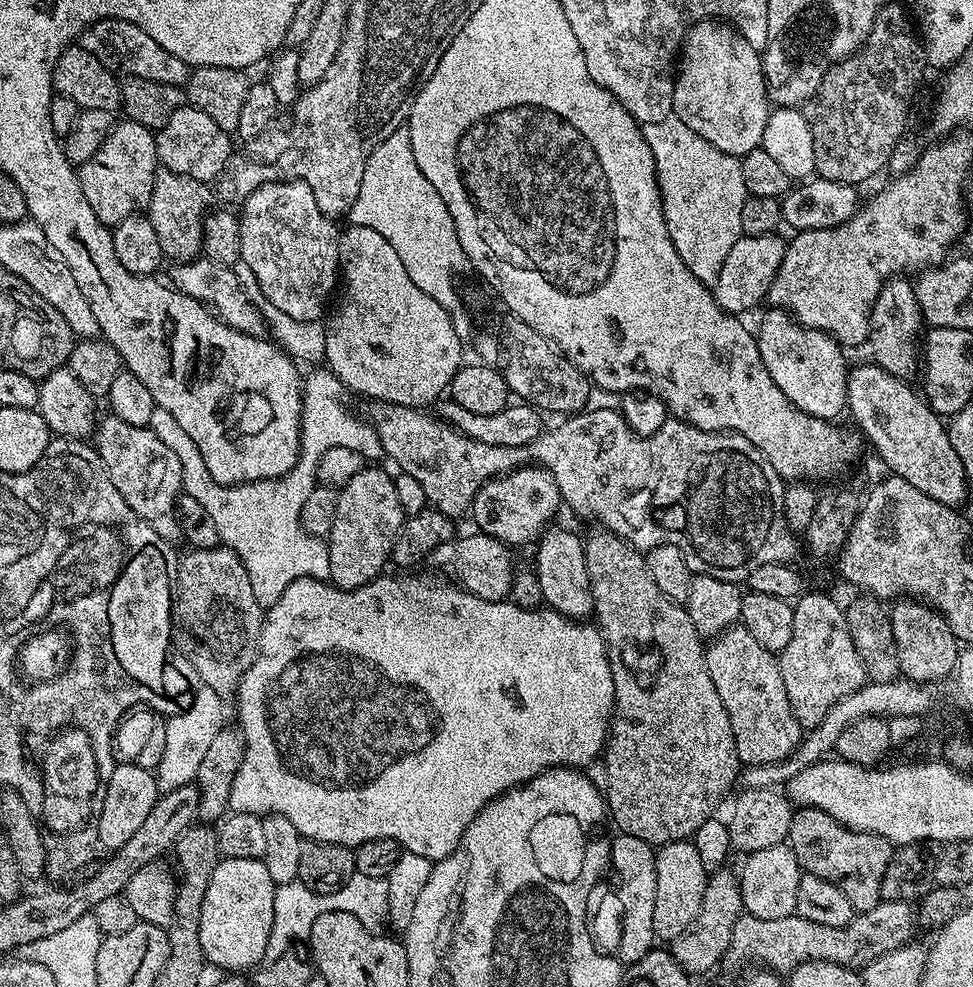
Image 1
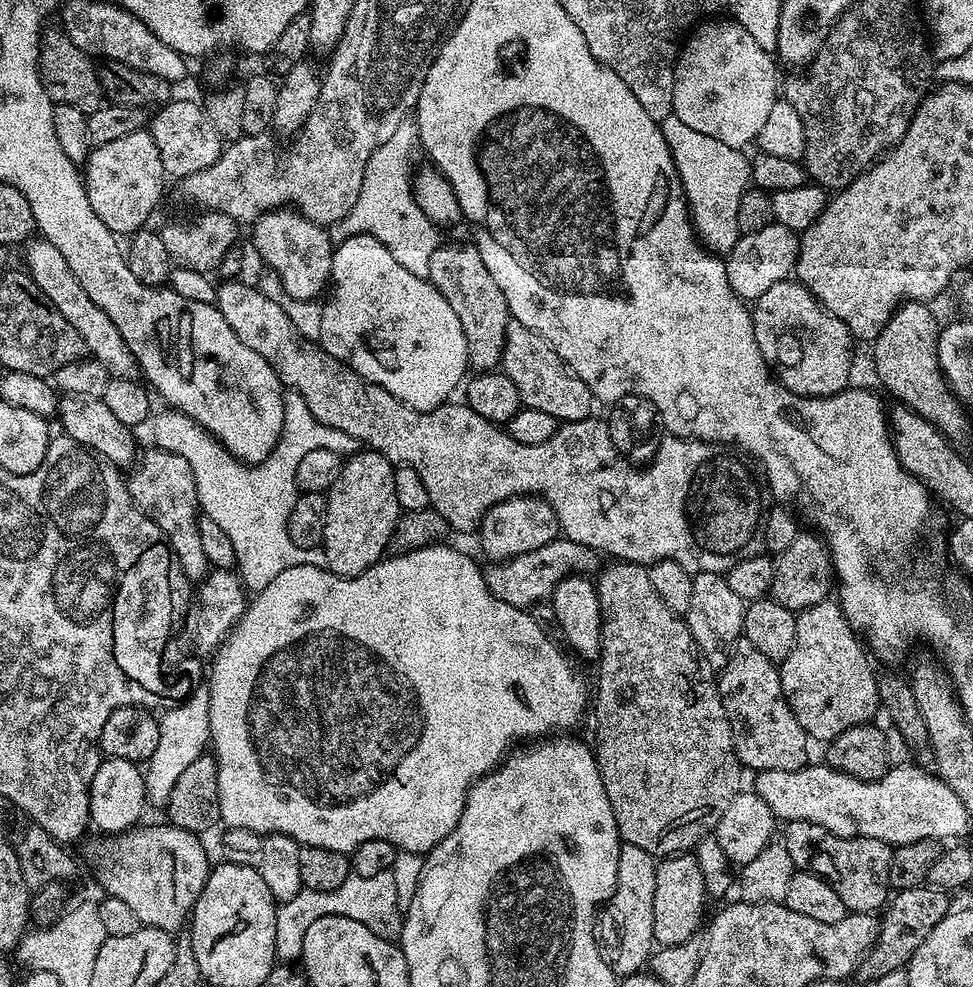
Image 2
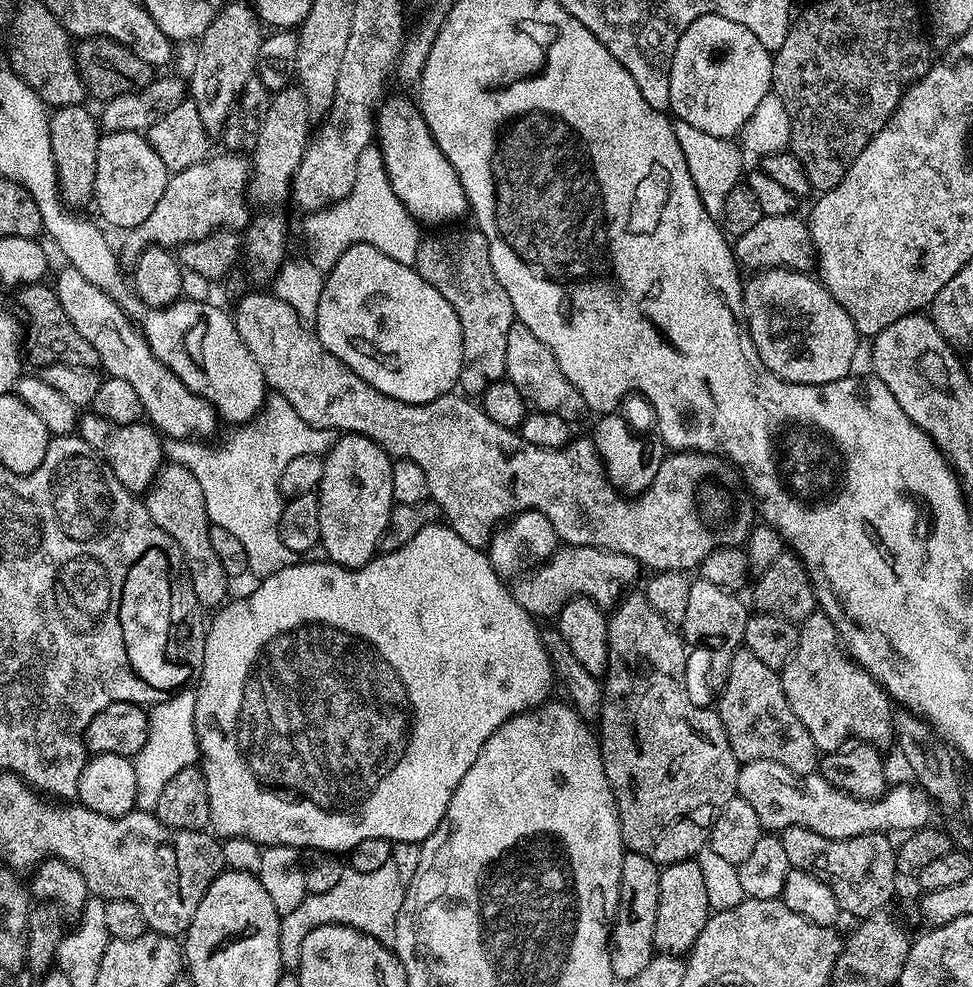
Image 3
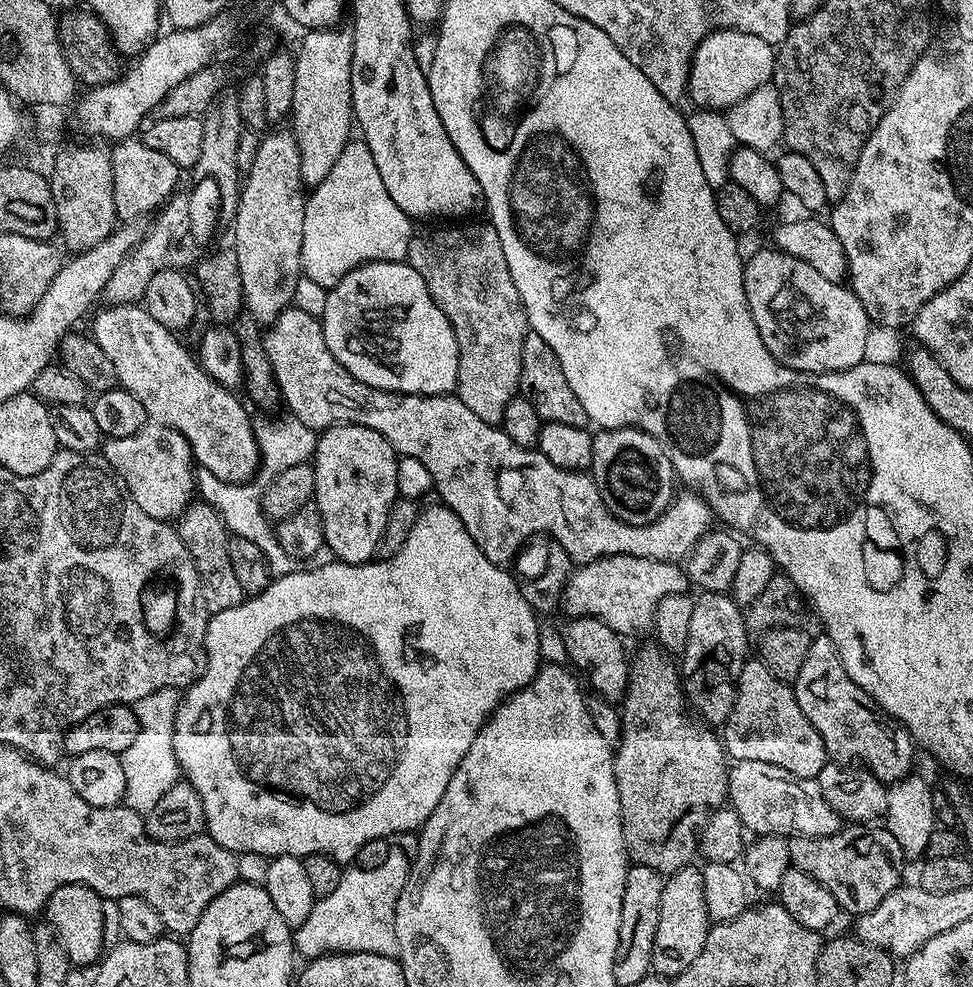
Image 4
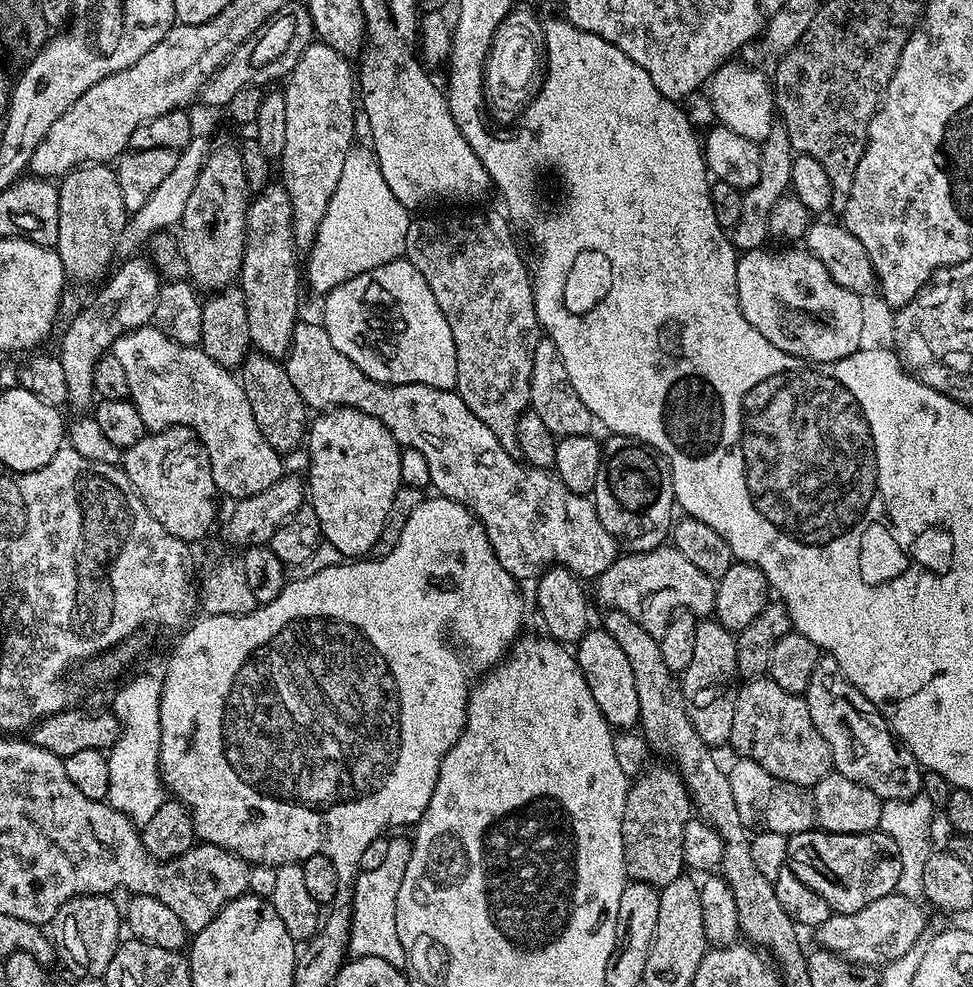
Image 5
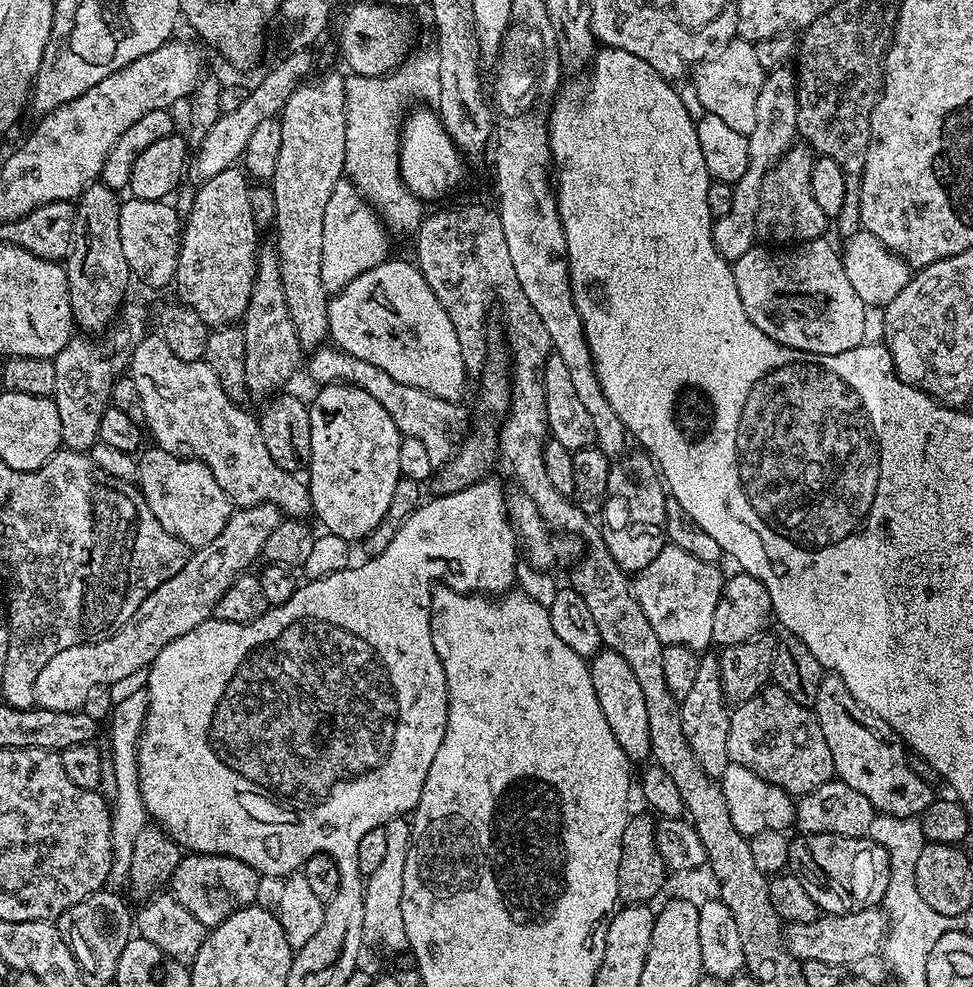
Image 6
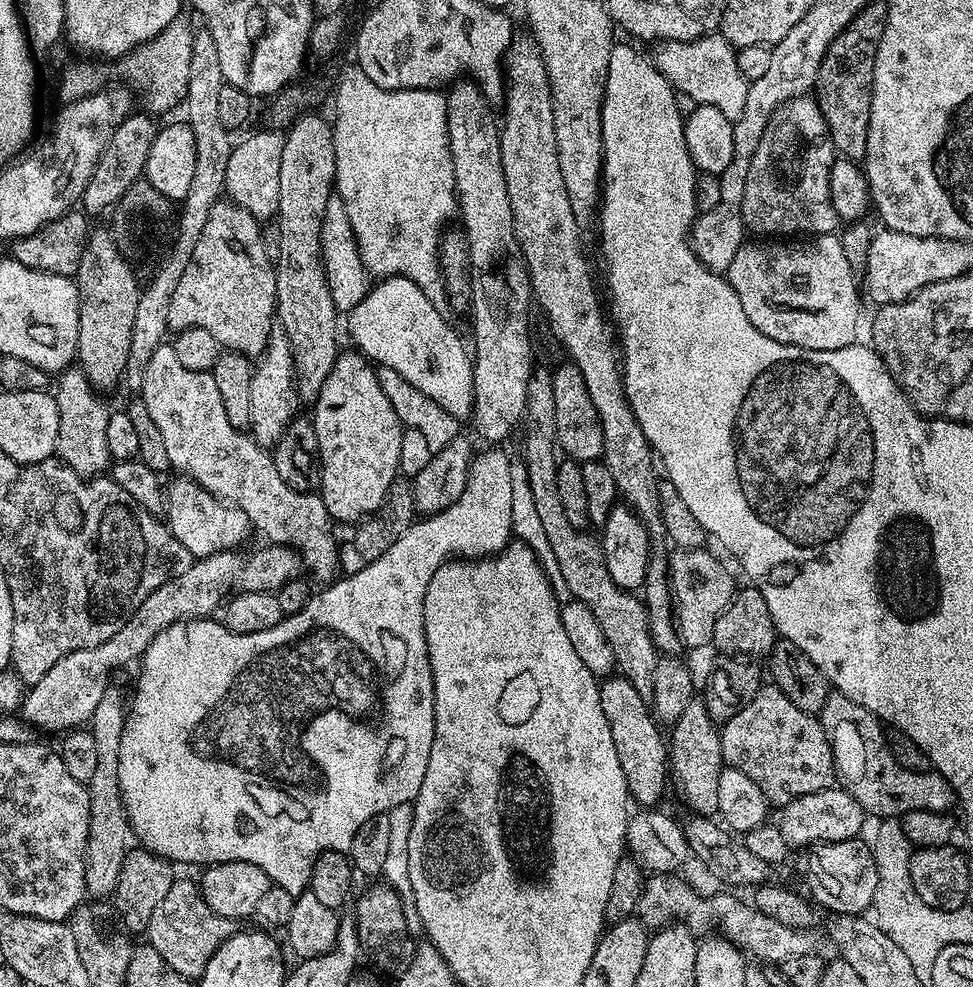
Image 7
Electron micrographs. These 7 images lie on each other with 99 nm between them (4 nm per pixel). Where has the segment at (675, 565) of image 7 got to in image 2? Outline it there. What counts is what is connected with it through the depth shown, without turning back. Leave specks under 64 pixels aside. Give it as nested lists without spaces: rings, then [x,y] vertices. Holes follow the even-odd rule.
[[[557,538],[532,552],[493,563],[493,568],[484,572],[484,580],[488,584],[488,589],[499,600],[515,608],[528,610],[531,609],[531,604],[536,604],[539,600],[547,601],[558,586],[558,582],[562,582],[566,577],[573,574],[595,573],[602,564],[599,559],[601,560],[601,557],[596,549],[587,548],[567,538]]]

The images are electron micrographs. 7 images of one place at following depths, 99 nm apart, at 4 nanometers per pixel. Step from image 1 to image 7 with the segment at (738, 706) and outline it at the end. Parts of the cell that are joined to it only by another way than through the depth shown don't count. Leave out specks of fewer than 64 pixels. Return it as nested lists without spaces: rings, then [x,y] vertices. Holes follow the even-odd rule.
[[[775,686],[761,687],[760,693],[740,713],[722,725],[720,728],[720,745],[722,746],[722,758],[725,765],[729,768],[742,770],[742,774],[746,774],[752,779],[754,786],[758,786],[758,790],[762,790],[762,794],[772,806],[783,806],[789,804],[794,798],[802,798],[802,794],[814,794],[823,788],[831,788],[837,779],[836,763],[832,757],[832,744],[829,742],[827,734],[824,733],[824,727],[820,725],[819,719],[811,712],[798,710],[798,706],[794,706],[794,702],[790,702],[790,698],[786,698],[786,694],[782,694],[780,689]]]

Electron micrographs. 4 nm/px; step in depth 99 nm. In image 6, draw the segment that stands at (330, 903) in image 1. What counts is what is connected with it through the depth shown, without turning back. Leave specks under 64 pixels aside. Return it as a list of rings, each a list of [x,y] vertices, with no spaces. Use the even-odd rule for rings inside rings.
[[[407,819],[389,820],[386,830],[386,859],[366,877],[365,890],[365,945],[381,944],[392,952],[404,953],[409,949],[406,938],[406,922],[402,922],[402,870],[406,870],[406,858],[412,845],[412,826]]]

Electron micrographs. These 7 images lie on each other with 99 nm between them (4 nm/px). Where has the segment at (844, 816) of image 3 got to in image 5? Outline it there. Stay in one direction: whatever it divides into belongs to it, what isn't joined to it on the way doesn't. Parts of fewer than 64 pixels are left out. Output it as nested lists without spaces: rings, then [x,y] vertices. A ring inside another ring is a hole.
[[[743,758],[737,761],[733,768],[727,769],[727,774],[730,778],[730,790],[734,794],[734,803],[738,806],[738,815],[742,817],[745,828],[786,837],[813,831],[816,808],[812,805],[811,795],[805,789],[794,782],[782,782],[782,778],[774,778],[774,774],[762,770],[758,762]]]

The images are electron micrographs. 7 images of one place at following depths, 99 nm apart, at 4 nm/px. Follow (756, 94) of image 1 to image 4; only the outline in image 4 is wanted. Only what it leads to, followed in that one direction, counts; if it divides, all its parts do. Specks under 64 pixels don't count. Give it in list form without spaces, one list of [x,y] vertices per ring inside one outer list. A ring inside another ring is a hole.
[[[729,28],[711,32],[696,48],[688,71],[687,99],[693,100],[700,110],[727,110],[746,98],[758,86],[772,80],[776,65],[776,48],[754,34],[746,34]]]

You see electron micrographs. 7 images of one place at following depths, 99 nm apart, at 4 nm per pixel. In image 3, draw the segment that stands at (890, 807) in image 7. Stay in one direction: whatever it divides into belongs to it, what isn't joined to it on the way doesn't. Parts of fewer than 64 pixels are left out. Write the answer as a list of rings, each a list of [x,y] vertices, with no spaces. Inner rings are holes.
[[[824,611],[811,612],[799,630],[798,650],[780,672],[780,681],[786,702],[790,702],[798,722],[810,730],[817,749],[832,752],[849,741],[887,749],[894,740],[894,704],[888,693],[848,655],[834,622]]]

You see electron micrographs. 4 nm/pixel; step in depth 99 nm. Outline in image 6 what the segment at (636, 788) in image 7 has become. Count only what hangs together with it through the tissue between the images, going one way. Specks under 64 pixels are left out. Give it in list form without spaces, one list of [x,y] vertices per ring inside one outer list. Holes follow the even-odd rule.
[[[601,647],[588,665],[590,678],[594,682],[594,694],[598,694],[598,706],[602,706],[602,714],[606,714],[606,722],[610,722],[610,730],[614,730],[614,738],[618,738],[618,746],[628,755],[629,760],[647,761],[652,754],[650,746],[650,721],[646,718],[646,697],[642,695],[642,686],[634,670],[630,670],[630,662],[622,658],[612,648]]]

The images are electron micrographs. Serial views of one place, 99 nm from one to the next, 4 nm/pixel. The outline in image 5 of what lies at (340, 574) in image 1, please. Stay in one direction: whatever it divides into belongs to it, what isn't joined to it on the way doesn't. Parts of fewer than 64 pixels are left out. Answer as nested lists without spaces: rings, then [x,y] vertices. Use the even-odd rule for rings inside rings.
[[[329,408],[321,411],[320,416],[311,421],[308,435],[306,437],[306,449],[308,448],[308,476],[306,475],[306,496],[310,501],[314,514],[318,514],[318,522],[320,523],[320,535],[336,552],[341,552],[344,558],[364,558],[369,555],[374,546],[374,542],[378,542],[378,534],[382,534],[382,526],[386,522],[386,518],[390,514],[390,502],[394,502],[394,494],[402,485],[400,483],[400,471],[398,470],[398,462],[400,461],[401,447],[397,444],[395,438],[390,434],[390,430],[386,430],[386,426],[382,426],[382,422],[378,422],[378,418],[370,418],[370,414],[362,414],[362,410],[357,408]]]

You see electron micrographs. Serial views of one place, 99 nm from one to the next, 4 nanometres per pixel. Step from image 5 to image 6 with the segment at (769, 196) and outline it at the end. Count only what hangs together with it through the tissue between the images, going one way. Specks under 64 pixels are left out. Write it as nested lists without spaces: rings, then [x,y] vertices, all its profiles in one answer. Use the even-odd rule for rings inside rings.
[[[788,66],[771,69],[764,77],[762,94],[758,94],[754,130],[747,136],[750,162],[746,166],[746,174],[742,174],[742,178],[738,178],[738,182],[732,185],[734,203],[730,205],[730,214],[715,217],[712,225],[714,246],[729,262],[742,258],[742,254],[746,254],[746,250],[750,250],[757,243],[756,215],[758,202],[762,198],[762,182],[770,169],[774,168],[776,163],[787,154],[789,148],[793,147],[798,136],[797,118],[795,71]]]

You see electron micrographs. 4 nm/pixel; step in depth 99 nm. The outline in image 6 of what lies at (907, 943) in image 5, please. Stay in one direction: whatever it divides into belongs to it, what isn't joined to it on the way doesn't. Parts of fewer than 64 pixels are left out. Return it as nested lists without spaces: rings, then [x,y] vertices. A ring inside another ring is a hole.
[[[879,907],[847,912],[846,914],[821,914],[814,922],[785,923],[782,928],[784,945],[801,962],[826,962],[837,966],[860,964],[867,956],[881,951],[888,935],[888,918]]]

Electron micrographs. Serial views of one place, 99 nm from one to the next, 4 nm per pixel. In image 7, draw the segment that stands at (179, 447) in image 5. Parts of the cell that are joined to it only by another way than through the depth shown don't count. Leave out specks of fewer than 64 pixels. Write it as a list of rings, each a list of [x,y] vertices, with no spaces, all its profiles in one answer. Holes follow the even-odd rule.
[[[180,474],[172,485],[167,485],[163,515],[169,530],[190,550],[193,558],[213,556],[219,552],[230,552],[239,549],[240,543],[253,531],[250,518],[235,504],[217,500],[206,491],[201,484]]]

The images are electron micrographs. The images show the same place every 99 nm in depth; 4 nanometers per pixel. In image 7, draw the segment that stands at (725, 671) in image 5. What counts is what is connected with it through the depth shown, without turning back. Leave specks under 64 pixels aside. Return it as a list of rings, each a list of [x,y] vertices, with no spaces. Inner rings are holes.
[[[693,698],[690,706],[682,710],[682,718],[671,725],[668,759],[674,788],[676,784],[685,806],[689,808],[687,811],[698,816],[715,817],[718,813],[718,774],[722,774],[726,765],[722,758],[720,728],[710,718],[703,699]]]

